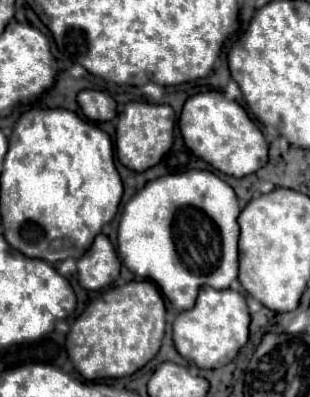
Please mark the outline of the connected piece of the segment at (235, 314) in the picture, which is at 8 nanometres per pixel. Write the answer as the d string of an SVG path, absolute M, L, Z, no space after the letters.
M200 288L196 306L180 312L174 320L174 346L182 358L198 368L220 368L230 364L248 342L248 324L250 314L244 294L234 290Z

